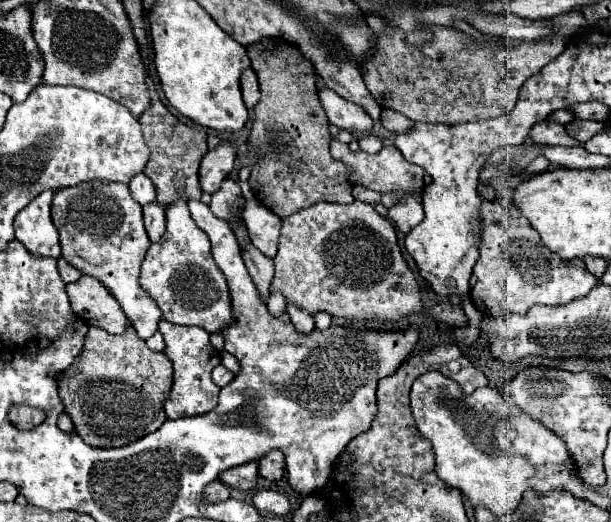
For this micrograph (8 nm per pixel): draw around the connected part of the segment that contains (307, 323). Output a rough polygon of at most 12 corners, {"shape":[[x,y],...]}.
{"shape":[[288,304],[286,312],[302,334],[312,332],[314,318],[296,304]]}

